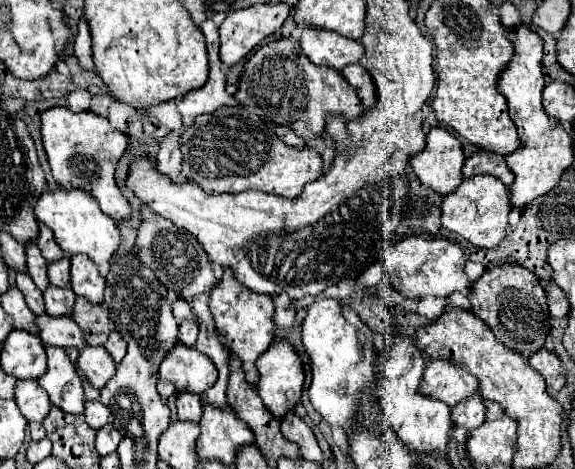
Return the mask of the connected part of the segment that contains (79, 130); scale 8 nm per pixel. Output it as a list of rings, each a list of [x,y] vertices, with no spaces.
[[[55,106],[41,114],[41,136],[53,178],[61,188],[83,188],[93,194],[105,214],[115,220],[125,220],[131,214],[129,202],[119,192],[113,170],[127,150],[127,136],[115,130],[105,116],[95,112],[71,112],[69,108]]]

